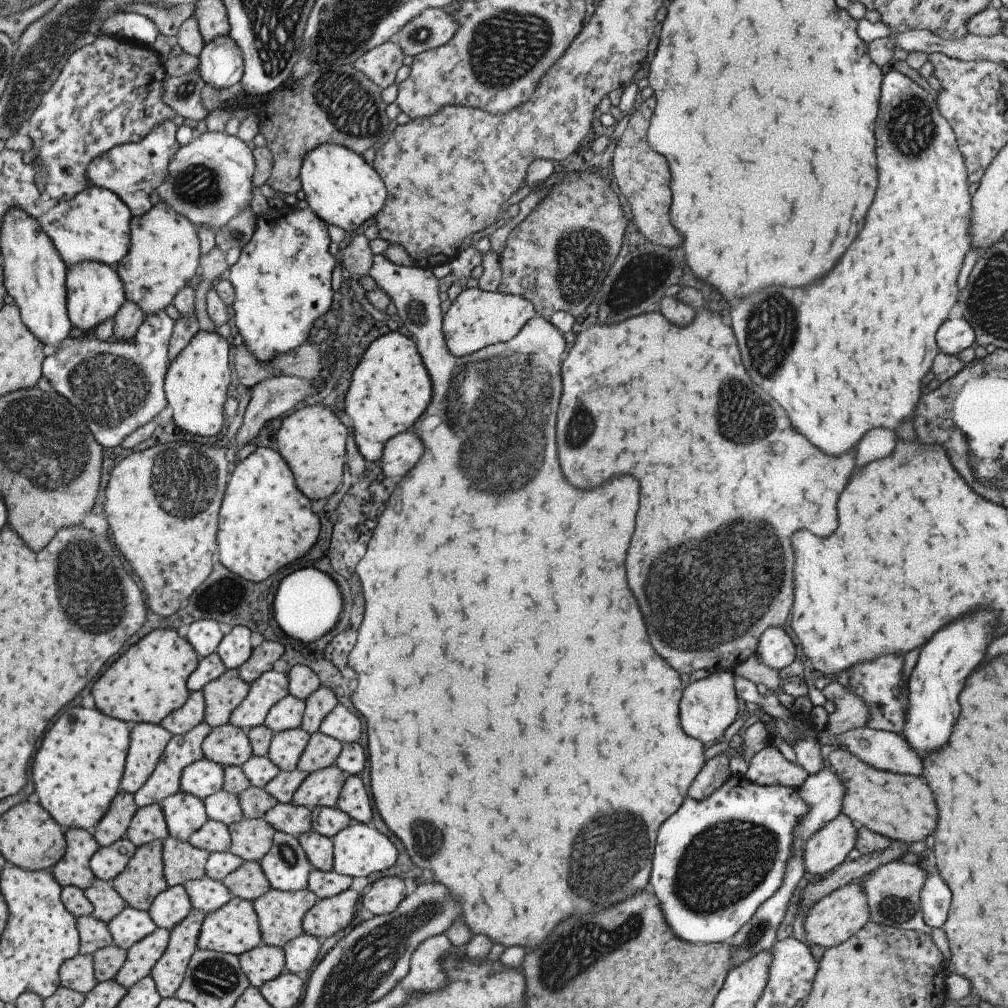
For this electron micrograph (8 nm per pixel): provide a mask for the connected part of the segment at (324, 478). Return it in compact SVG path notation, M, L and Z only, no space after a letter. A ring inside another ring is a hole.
M329 400L285 415L275 439L279 456L286 462L297 490L309 501L329 498L341 482L346 462L348 428L337 418Z

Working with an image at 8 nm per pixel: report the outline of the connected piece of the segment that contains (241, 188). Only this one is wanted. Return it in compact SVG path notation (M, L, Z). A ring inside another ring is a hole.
M205 131L177 149L165 176L154 183L159 201L166 202L195 228L205 225L215 232L249 206L255 192L252 188L254 178L254 158L243 141L222 132Z

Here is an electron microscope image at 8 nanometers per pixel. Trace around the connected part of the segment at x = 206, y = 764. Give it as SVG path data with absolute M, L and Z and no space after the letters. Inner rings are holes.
M201 758L180 774L180 790L203 800L222 790L222 766Z

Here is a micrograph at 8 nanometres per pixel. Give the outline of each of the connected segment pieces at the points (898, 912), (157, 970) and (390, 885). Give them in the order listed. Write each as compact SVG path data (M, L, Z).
M912 859L890 861L866 874L859 883L866 894L866 905L870 908L869 921L905 930L927 930L918 900L925 881L924 870L917 864L917 860Z
M192 908L179 924L168 931L167 946L149 974L161 999L173 997L181 984L188 960L196 949L196 940L204 916L201 911Z
M381 877L368 884L362 893L362 906L373 915L391 912L405 898L405 884L399 877Z

